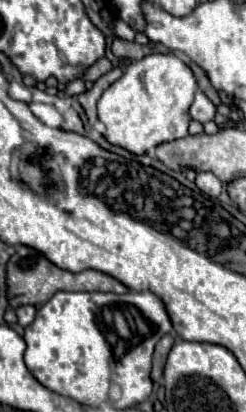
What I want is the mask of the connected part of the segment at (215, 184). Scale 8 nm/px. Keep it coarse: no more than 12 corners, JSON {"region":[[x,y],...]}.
{"region":[[209,171],[197,173],[195,185],[219,197],[223,183]]}

